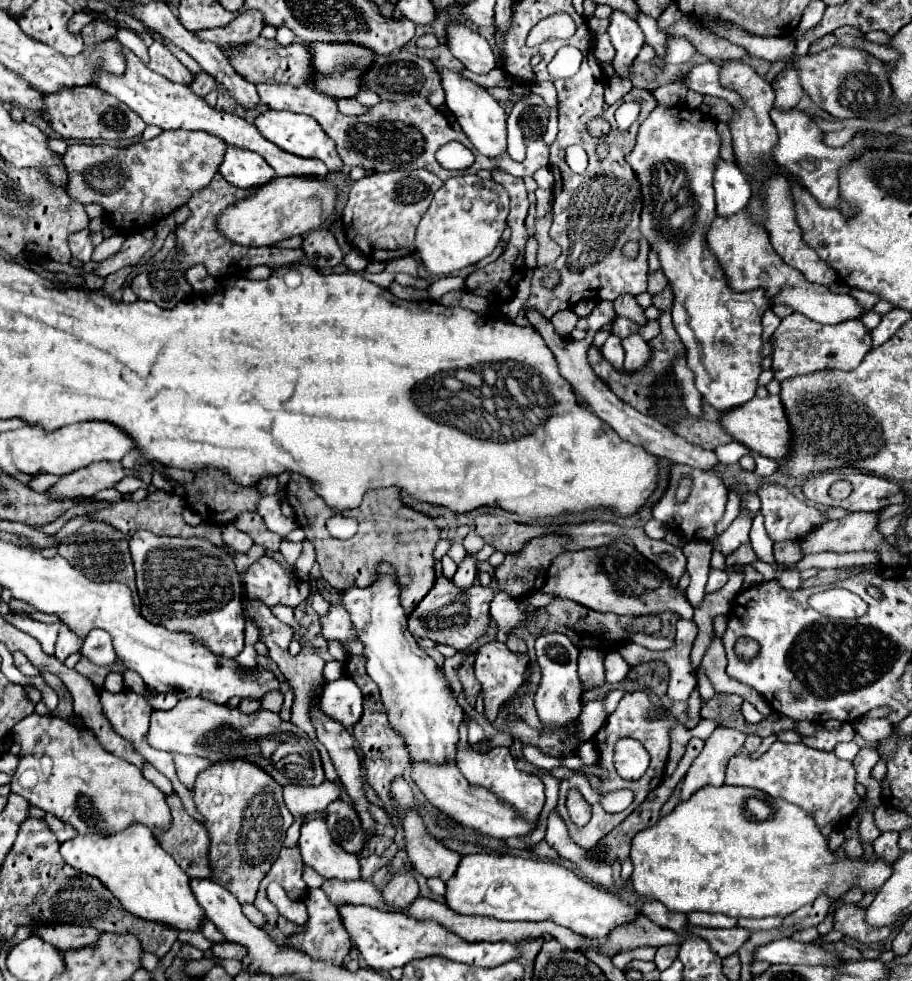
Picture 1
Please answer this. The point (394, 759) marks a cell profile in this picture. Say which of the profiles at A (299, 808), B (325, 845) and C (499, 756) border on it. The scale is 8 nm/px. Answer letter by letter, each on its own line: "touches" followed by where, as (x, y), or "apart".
A: apart
B: apart
C: apart

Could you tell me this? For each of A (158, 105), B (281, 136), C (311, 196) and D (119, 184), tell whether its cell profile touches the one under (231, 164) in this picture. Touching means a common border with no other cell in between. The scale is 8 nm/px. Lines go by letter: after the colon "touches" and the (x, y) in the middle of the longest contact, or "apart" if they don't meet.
A: touches (255, 153)
B: apart
C: touches (266, 183)
D: touches (223, 158)

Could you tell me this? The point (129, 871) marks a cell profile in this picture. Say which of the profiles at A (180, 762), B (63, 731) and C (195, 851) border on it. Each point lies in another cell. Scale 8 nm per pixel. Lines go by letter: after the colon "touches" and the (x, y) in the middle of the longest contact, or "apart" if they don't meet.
A: apart
B: touches (116, 832)
C: touches (170, 855)

